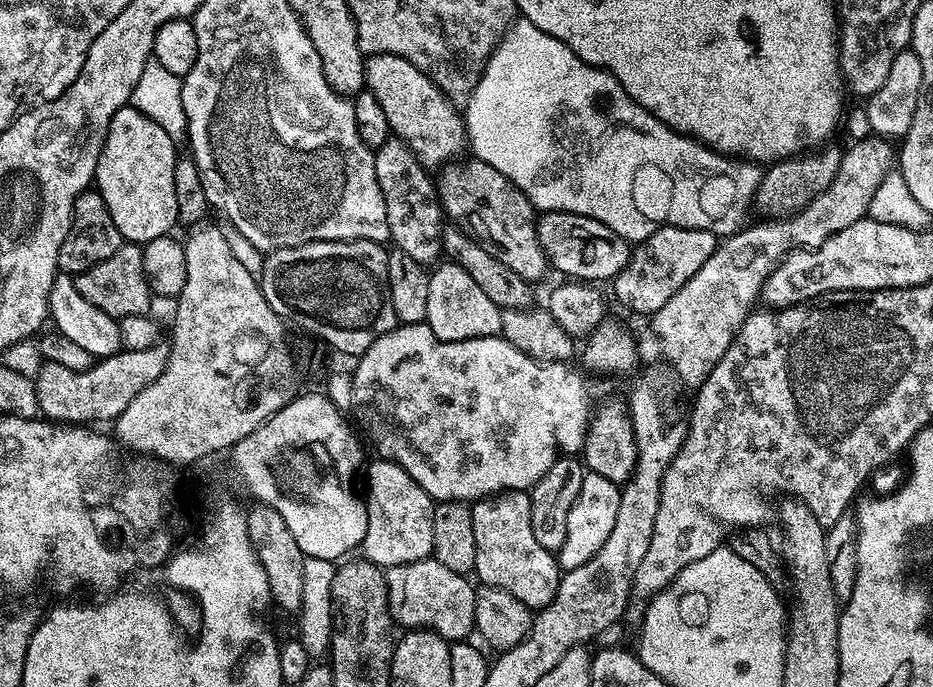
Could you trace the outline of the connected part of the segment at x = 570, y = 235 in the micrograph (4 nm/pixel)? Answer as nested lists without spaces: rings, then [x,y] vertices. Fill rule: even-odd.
[[[546,212],[536,223],[540,245],[548,255],[548,263],[561,272],[564,278],[583,282],[611,282],[623,271],[633,255],[629,241],[623,240],[610,226],[602,226],[594,218],[569,212]]]

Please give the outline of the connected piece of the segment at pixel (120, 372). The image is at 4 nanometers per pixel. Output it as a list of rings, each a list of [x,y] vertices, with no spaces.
[[[157,342],[146,350],[121,350],[115,356],[97,359],[92,367],[81,372],[70,370],[70,366],[58,366],[58,362],[41,363],[40,373],[34,376],[39,415],[65,426],[84,426],[92,422],[88,420],[115,422],[122,410],[126,410],[146,386],[163,374],[169,353],[167,343]]]

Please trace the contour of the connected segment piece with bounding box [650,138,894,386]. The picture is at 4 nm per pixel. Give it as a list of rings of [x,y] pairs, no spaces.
[[[884,138],[871,139],[860,140],[852,149],[844,152],[834,182],[830,182],[828,189],[818,194],[818,198],[814,198],[814,202],[810,202],[801,212],[793,212],[791,216],[783,218],[768,218],[765,219],[765,224],[749,223],[733,236],[723,237],[717,243],[714,254],[710,254],[706,262],[702,262],[702,270],[698,270],[698,274],[694,274],[694,278],[690,278],[690,282],[686,282],[686,286],[682,286],[682,290],[678,290],[678,294],[674,294],[670,302],[666,302],[666,306],[662,306],[662,310],[651,313],[652,336],[660,343],[660,352],[672,363],[677,377],[680,375],[691,386],[704,383],[722,354],[730,350],[734,338],[740,333],[740,327],[757,307],[764,284],[789,252],[794,252],[797,248],[820,248],[826,238],[838,234],[838,230],[846,230],[846,226],[854,226],[854,222],[868,216],[874,190],[882,186],[882,178],[886,178],[886,174],[894,168],[894,148],[888,145],[891,143]]]

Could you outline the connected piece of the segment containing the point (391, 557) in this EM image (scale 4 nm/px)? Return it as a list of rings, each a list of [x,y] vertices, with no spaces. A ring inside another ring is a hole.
[[[373,459],[368,468],[368,496],[366,495],[366,523],[363,559],[383,570],[399,564],[427,560],[434,546],[433,499],[398,466],[389,460]]]

